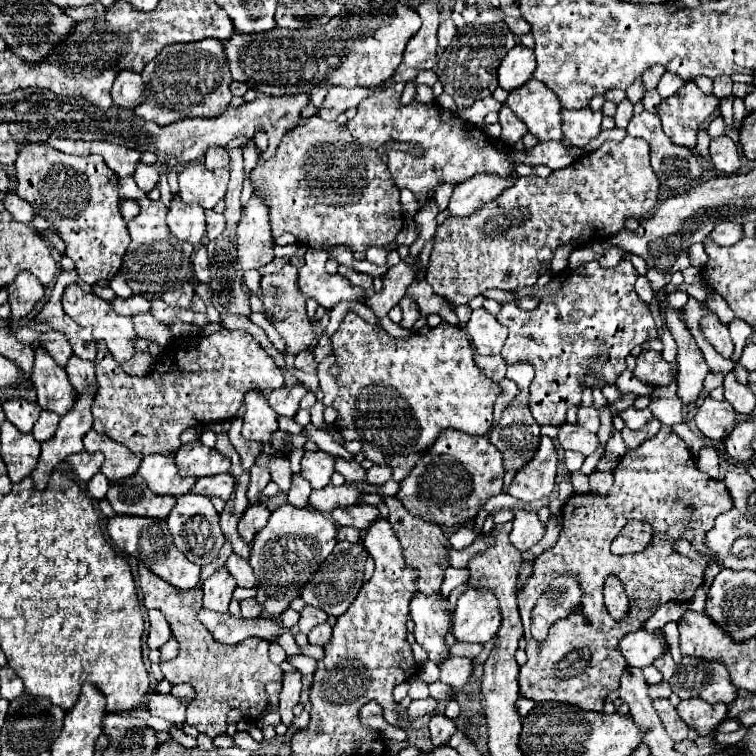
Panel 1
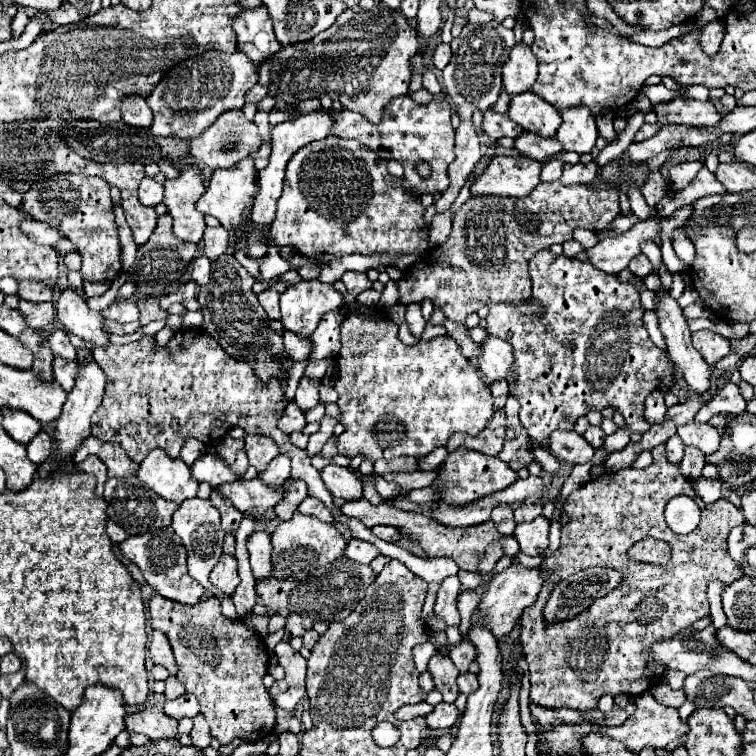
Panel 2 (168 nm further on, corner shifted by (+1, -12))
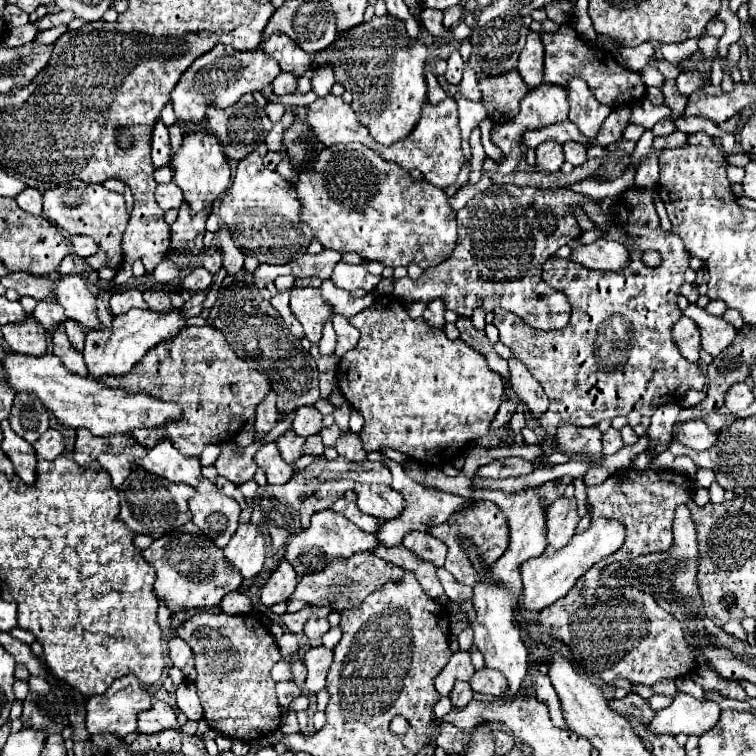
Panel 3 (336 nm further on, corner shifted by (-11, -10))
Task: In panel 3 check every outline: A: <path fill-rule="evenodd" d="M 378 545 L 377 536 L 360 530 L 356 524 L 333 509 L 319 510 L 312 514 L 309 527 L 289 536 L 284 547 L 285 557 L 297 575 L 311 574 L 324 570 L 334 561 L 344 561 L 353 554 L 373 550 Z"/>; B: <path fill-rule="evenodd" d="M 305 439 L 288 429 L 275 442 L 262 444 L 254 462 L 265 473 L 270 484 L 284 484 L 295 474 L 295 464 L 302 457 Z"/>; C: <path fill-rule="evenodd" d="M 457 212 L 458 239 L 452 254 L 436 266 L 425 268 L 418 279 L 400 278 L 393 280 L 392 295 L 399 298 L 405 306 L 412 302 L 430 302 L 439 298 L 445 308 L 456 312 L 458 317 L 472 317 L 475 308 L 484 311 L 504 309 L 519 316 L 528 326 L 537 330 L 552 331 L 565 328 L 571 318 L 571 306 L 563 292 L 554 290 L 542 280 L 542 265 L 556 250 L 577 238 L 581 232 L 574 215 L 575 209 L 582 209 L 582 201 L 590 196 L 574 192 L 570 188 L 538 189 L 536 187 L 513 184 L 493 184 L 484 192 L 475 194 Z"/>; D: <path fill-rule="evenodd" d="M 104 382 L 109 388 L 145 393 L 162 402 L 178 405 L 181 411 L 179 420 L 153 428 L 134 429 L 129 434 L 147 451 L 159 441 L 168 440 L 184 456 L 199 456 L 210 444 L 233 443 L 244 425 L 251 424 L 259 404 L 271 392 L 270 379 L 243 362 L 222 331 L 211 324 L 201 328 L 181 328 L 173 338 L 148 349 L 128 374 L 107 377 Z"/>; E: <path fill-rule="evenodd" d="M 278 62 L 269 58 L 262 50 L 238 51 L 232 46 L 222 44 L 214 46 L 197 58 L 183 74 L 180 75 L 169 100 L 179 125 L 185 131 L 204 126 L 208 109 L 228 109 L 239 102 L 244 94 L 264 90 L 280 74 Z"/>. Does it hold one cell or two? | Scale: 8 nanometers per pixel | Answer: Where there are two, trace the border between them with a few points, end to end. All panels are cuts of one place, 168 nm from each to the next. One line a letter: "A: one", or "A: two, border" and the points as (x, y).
A: one
B: two, border (275, 441), (280, 456), (294, 467)
C: one
D: one
E: one

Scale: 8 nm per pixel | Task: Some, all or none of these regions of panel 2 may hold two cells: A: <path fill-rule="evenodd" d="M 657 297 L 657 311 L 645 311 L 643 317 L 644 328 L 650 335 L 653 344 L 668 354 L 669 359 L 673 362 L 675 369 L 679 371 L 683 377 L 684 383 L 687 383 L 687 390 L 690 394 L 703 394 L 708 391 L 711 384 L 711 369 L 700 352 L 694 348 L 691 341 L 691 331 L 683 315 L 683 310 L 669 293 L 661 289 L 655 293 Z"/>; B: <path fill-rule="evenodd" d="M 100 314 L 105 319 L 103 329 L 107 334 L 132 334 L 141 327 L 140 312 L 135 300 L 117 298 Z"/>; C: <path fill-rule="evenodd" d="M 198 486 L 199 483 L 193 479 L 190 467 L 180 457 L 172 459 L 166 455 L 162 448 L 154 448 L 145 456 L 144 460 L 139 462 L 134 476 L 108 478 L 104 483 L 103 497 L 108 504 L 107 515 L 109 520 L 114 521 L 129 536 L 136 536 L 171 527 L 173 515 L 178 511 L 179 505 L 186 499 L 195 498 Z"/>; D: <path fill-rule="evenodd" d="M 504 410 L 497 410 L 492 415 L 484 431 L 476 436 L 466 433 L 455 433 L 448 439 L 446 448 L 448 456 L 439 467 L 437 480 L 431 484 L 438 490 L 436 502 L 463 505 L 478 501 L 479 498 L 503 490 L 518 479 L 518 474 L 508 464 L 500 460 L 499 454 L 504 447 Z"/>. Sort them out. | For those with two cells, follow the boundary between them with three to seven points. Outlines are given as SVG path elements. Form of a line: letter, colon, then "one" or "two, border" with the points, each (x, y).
A: two, border (655, 312), (659, 329), (666, 342), (667, 352)
B: two, border (105, 319), (109, 318), (121, 322), (138, 321)
C: two, border (135, 474), (142, 483), (157, 494), (178, 505)
D: two, border (449, 453), (462, 447), (498, 457)

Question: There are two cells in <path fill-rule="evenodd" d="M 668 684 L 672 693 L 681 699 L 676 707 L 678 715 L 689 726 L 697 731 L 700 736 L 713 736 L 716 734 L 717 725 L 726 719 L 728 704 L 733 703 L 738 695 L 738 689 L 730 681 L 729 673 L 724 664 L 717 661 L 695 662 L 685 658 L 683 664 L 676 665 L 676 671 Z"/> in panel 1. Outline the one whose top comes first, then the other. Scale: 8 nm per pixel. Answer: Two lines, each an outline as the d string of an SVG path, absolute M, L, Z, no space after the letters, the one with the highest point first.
M685 658L676 665L668 684L679 698L698 698L710 704L730 704L736 699L738 689L730 681L724 664L717 661L695 662Z
M698 698L681 699L676 707L678 715L700 736L713 736L717 725L726 719L728 705L725 703L710 704Z

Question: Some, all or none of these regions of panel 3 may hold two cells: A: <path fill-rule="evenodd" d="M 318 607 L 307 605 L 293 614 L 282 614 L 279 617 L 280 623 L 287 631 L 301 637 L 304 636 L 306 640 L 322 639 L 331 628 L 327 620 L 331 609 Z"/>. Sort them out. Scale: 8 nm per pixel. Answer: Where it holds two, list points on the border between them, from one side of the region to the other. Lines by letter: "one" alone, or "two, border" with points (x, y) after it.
A: two, border (326, 617), (311, 616), (302, 628), (303, 635)

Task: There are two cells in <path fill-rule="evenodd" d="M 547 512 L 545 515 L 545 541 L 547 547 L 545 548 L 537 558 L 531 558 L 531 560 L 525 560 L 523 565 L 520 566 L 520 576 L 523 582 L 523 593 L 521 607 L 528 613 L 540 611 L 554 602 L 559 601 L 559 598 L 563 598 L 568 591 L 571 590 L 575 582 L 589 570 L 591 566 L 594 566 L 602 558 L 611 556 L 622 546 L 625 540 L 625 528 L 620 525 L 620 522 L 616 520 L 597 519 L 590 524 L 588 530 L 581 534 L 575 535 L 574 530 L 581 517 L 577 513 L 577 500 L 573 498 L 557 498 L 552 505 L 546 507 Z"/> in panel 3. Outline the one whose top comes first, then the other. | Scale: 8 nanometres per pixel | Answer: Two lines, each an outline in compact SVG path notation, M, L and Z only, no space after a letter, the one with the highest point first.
M575 497L557 498L546 509L545 541L553 550L560 550L575 536L574 530L581 518L577 513L577 500Z
M597 519L590 524L588 530L575 535L560 550L547 546L537 558L525 560L520 566L523 582L521 607L528 613L540 611L563 598L571 590L575 582L602 558L611 556L622 546L625 540L625 528L616 520Z

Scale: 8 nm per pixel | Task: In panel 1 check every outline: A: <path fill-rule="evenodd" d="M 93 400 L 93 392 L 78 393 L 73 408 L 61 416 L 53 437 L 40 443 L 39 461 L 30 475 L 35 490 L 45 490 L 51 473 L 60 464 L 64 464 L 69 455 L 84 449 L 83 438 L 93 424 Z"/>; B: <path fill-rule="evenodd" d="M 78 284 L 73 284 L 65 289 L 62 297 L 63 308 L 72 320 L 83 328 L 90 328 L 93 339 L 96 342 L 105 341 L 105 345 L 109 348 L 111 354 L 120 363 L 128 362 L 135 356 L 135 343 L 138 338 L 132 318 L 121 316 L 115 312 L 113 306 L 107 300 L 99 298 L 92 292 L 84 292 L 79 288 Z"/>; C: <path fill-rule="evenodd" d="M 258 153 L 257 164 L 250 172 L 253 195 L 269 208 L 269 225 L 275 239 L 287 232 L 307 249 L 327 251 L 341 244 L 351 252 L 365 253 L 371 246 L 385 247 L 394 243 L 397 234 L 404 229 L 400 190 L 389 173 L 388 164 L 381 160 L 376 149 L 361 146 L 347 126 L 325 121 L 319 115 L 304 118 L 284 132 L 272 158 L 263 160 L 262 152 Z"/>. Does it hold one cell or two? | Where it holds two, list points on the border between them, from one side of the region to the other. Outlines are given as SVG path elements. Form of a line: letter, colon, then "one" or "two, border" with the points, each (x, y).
A: one
B: one
C: one

